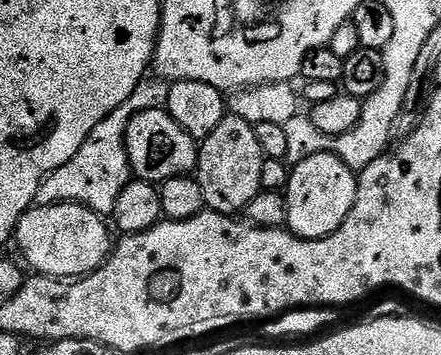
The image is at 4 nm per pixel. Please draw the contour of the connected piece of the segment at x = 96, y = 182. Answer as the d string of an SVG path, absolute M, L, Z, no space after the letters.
M145 77L138 88L134 88L130 100L114 108L114 112L110 112L110 116L106 116L106 120L102 120L102 124L98 124L98 128L90 132L90 136L86 136L86 144L82 144L82 148L74 152L73 158L66 160L62 168L50 172L50 176L44 178L44 183L38 188L35 205L53 206L59 202L76 202L98 215L111 216L114 204L118 204L119 193L134 177L126 152L126 128L138 112L167 107L169 96L170 85L165 79Z

